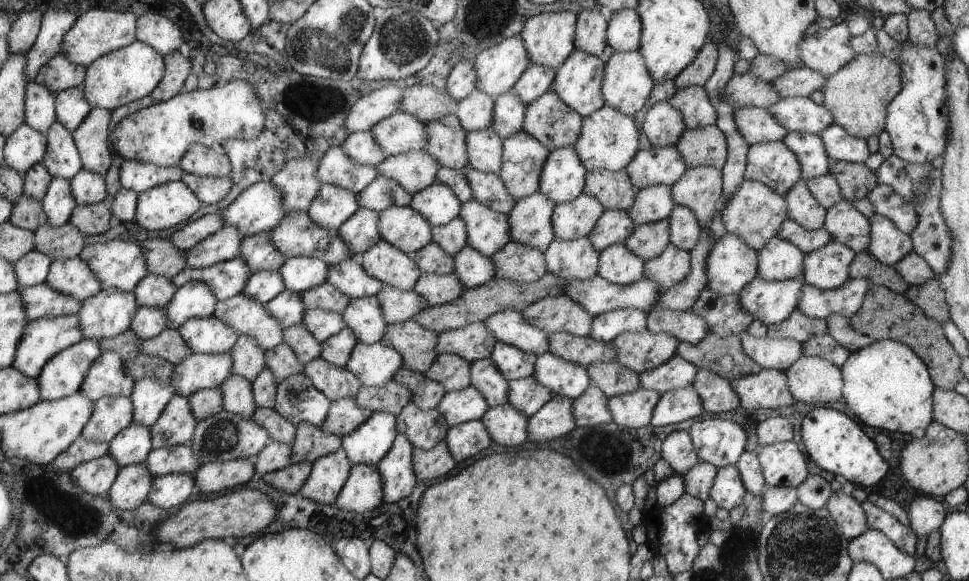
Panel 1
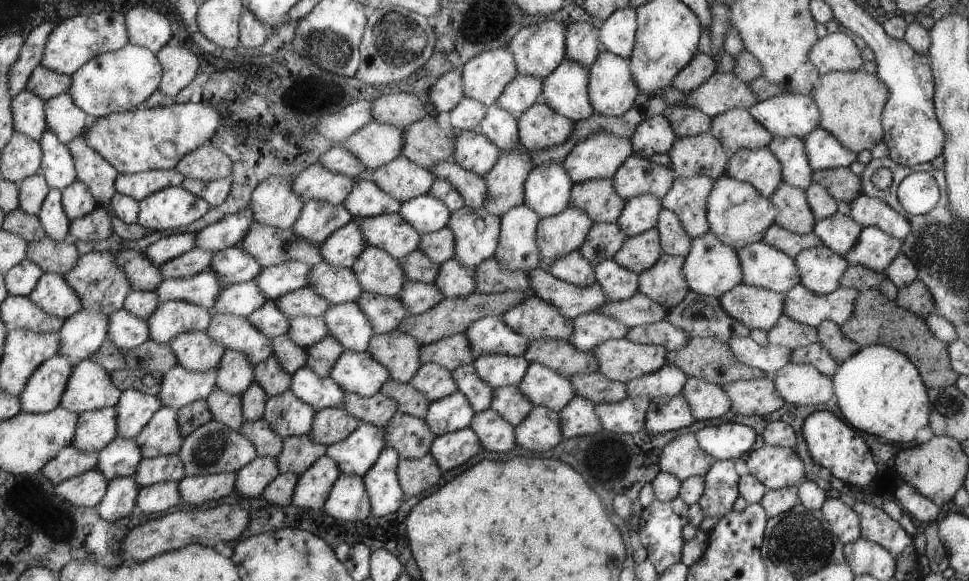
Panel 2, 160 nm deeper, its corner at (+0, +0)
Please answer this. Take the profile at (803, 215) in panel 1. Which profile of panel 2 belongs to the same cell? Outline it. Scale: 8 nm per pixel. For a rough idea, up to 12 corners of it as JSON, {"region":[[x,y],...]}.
{"region":[[782,182],[770,200],[778,226],[799,235],[817,220],[804,190]]}

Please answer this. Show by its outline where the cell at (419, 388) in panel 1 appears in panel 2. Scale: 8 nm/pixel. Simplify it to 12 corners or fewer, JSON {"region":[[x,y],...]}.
{"region":[[390,379],[380,392],[398,413],[419,419],[431,403],[412,385]]}

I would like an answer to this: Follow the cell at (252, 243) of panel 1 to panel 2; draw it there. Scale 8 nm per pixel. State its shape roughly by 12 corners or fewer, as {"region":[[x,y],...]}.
{"region":[[234,246],[217,252],[208,270],[226,288],[255,279],[261,268]]}

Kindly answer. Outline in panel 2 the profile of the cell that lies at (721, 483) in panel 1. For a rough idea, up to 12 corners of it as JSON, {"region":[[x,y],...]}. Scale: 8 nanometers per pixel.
{"region":[[732,459],[703,476],[703,518],[724,516],[738,500]]}

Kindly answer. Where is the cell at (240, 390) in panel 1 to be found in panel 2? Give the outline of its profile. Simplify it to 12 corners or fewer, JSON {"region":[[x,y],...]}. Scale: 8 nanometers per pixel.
{"region":[[216,388],[206,399],[212,420],[243,426],[242,397]]}

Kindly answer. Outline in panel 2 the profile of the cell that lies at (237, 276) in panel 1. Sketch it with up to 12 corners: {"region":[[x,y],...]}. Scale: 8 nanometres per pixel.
{"region":[[206,269],[164,279],[159,303],[184,301],[208,310],[222,277]]}

